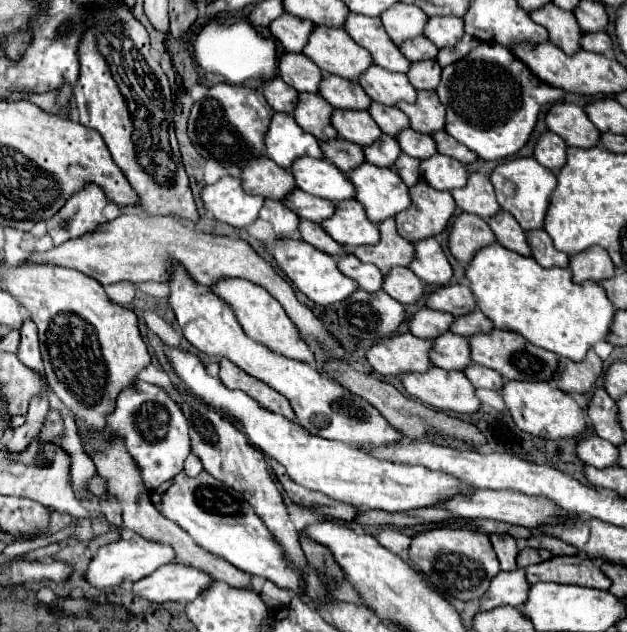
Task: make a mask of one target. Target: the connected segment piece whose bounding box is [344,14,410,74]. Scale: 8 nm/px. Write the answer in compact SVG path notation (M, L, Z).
M350 14L344 28L354 42L366 48L374 62L390 72L408 72L408 58L400 54L400 48L388 38L380 18L370 18L362 14Z

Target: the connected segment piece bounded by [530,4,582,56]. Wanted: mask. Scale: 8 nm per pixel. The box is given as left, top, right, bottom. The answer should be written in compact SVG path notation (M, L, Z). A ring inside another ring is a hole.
M546 4L540 10L530 12L530 18L544 26L550 32L550 42L556 44L558 48L562 48L568 56L580 52L580 26L576 22L576 16L572 12L560 10L554 4Z

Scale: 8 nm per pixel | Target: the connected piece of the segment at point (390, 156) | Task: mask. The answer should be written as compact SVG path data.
M382 134L378 142L364 148L364 154L366 154L366 162L370 162L374 166L382 166L382 168L392 168L396 158L402 154L402 150L400 150L400 144L396 142L396 138Z

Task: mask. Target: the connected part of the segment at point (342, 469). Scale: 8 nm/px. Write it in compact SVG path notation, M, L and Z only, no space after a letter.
M164 344L164 352L172 370L178 374L178 378L196 398L200 398L202 402L218 410L220 414L226 414L230 420L238 422L244 434L248 436L248 440L258 450L262 450L266 456L280 462L286 468L288 476L296 484L308 490L320 492L332 500L346 502L356 508L378 508L386 512L406 512L412 508L434 506L440 500L446 500L454 494L474 490L472 486L462 484L444 472L434 472L424 466L376 460L360 452L352 444L334 442L334 440L308 434L308 430L304 430L296 420L288 420L280 414L272 414L270 410L264 410L264 406L260 406L254 398L250 398L242 390L228 390L226 386L222 386L220 378L210 376L206 372L204 362L196 354L184 348L174 348L166 344Z

